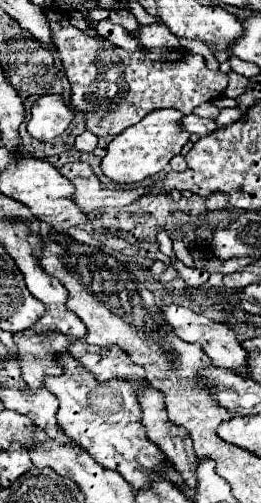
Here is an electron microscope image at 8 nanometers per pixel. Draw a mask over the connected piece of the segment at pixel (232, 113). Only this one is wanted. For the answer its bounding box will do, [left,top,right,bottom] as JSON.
[217,108,241,128]

